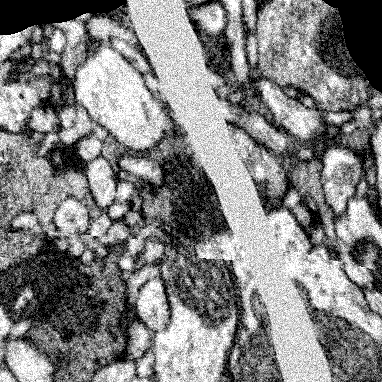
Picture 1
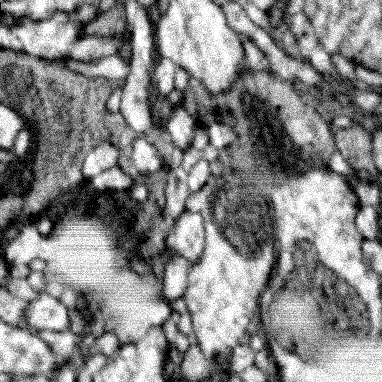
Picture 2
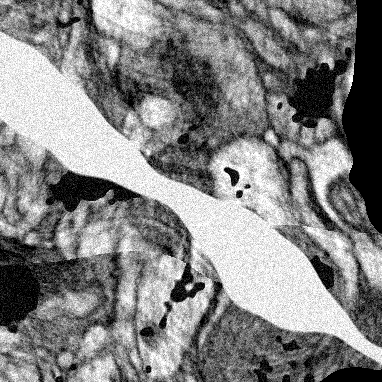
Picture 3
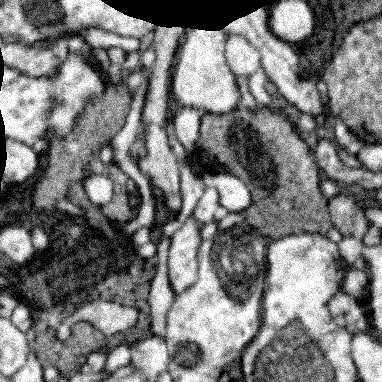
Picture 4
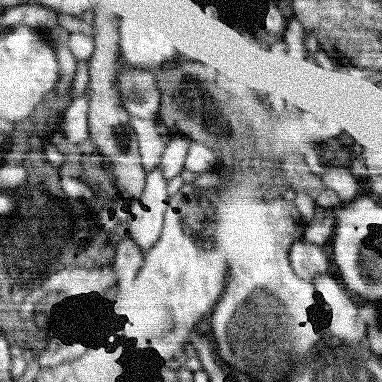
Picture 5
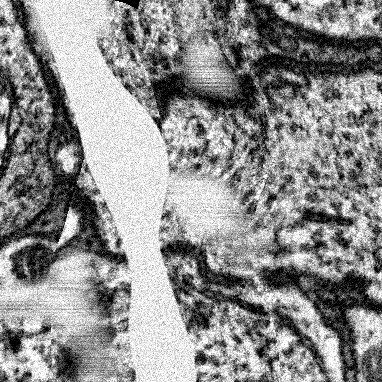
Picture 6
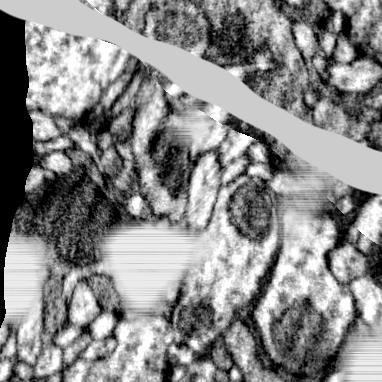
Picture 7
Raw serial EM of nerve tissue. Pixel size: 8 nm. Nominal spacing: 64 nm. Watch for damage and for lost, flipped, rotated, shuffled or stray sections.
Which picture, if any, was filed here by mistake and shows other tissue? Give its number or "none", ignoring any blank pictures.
6

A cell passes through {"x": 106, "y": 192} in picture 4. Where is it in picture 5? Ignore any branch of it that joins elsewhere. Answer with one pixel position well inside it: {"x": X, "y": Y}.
{"x": 56, "y": 158}

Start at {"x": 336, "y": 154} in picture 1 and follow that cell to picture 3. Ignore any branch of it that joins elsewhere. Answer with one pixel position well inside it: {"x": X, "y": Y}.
{"x": 308, "y": 132}

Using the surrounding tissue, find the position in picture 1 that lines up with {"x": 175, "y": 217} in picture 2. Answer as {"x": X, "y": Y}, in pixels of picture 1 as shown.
{"x": 136, "y": 277}

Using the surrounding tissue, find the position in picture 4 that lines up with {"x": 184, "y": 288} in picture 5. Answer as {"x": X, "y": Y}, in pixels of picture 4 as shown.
{"x": 217, "y": 322}

